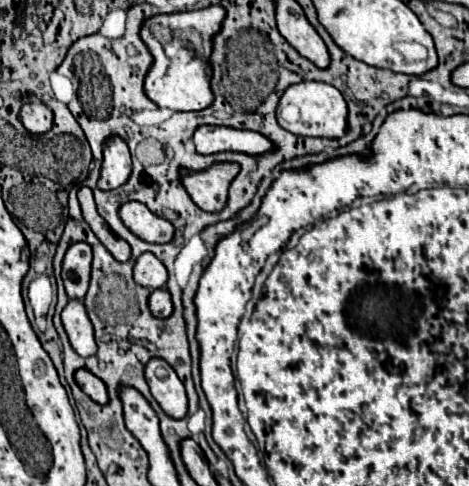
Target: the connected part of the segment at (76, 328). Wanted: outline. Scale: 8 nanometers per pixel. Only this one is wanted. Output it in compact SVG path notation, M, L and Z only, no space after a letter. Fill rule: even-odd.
M70 300L62 312L62 322L68 332L72 348L80 356L94 356L98 346L94 340L94 328L86 314L86 308L80 300Z

